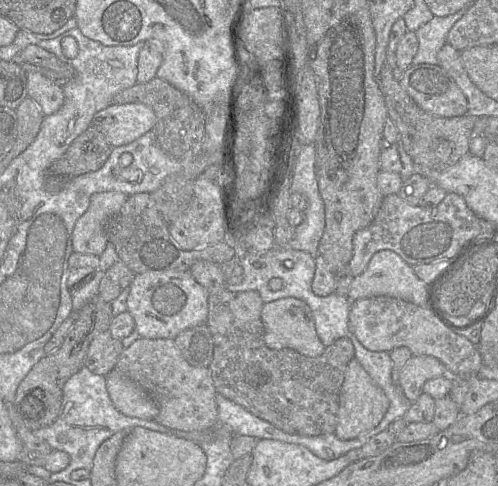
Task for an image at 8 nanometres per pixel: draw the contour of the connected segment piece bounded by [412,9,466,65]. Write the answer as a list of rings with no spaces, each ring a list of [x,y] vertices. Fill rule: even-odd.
[[[462,9],[455,14],[444,17],[434,16],[415,31],[418,39],[418,50],[413,57],[412,65],[438,64],[437,55],[447,43],[449,30],[463,16],[465,11],[466,9]]]

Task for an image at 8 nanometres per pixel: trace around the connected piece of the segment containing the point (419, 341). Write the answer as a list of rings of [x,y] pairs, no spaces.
[[[375,296],[351,301],[349,328],[370,351],[390,353],[396,348],[406,347],[414,356],[437,358],[450,376],[479,373],[482,367],[482,357],[477,346],[445,326],[428,307],[420,307],[400,298]]]

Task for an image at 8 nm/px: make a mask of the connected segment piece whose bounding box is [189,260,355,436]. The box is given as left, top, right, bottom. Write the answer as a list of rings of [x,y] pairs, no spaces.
[[[199,260],[190,267],[189,271],[194,279],[203,287],[205,287],[209,293],[208,317],[206,320],[206,324],[208,325],[208,328],[211,332],[214,348],[213,357],[208,368],[216,392],[223,395],[225,398],[233,401],[234,403],[242,406],[244,409],[257,416],[258,418],[271,423],[272,425],[286,433],[298,434],[303,436],[319,436],[323,434],[335,433],[339,408],[339,392],[344,381],[347,365],[351,361],[351,359],[354,358],[355,354],[354,346],[351,340],[347,337],[337,339],[333,344],[326,347],[324,352],[316,358],[306,357],[291,348],[270,349],[265,345],[264,342],[264,329],[261,320],[261,311],[264,302],[258,292],[253,290],[243,292],[229,291],[226,287],[226,278],[221,270],[221,266],[217,263]]]

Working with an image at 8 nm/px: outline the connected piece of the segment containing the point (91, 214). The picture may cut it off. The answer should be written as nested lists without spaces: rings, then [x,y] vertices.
[[[116,191],[91,195],[88,209],[73,228],[73,252],[99,257],[108,243],[105,222],[121,209],[127,199],[128,195]]]

